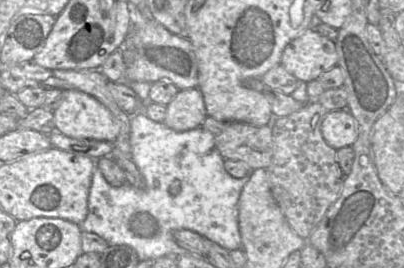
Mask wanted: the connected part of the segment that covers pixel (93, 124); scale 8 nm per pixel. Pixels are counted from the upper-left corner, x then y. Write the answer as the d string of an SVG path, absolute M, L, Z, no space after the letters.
M62 90L58 106L52 112L55 130L74 139L114 142L120 132L119 121L94 97L78 90Z

